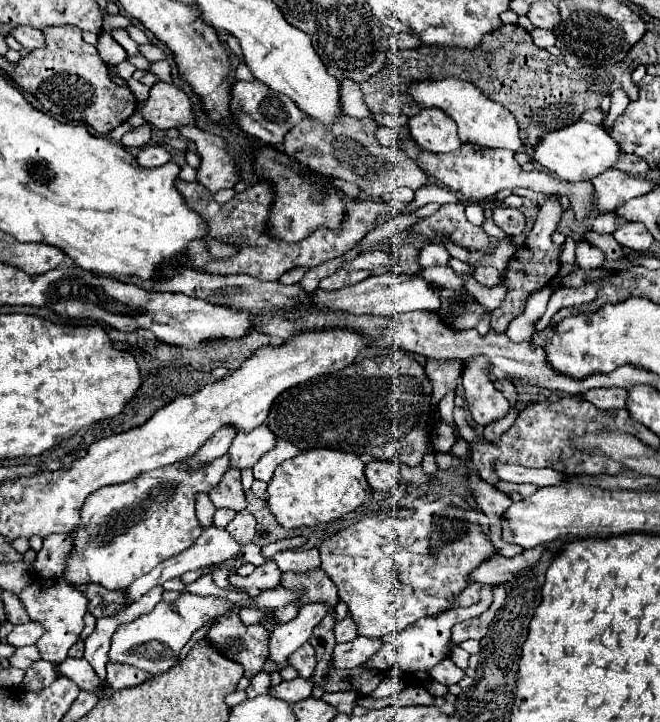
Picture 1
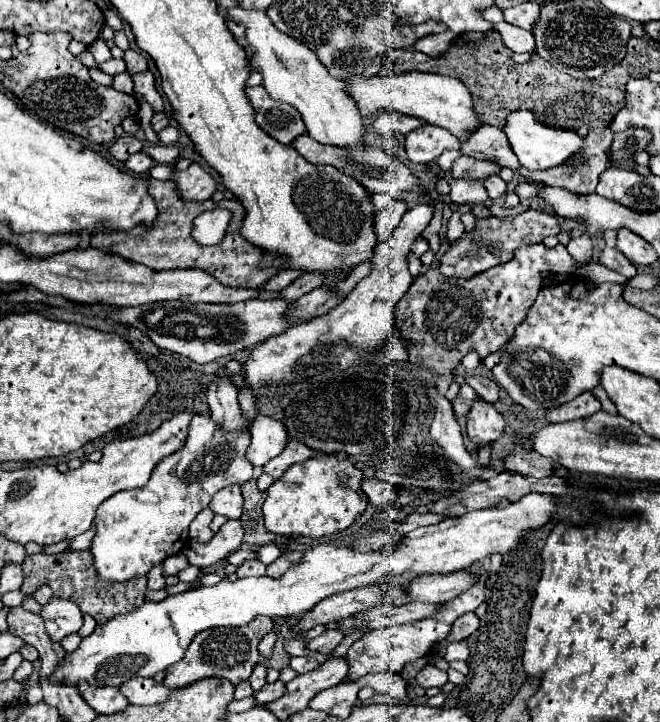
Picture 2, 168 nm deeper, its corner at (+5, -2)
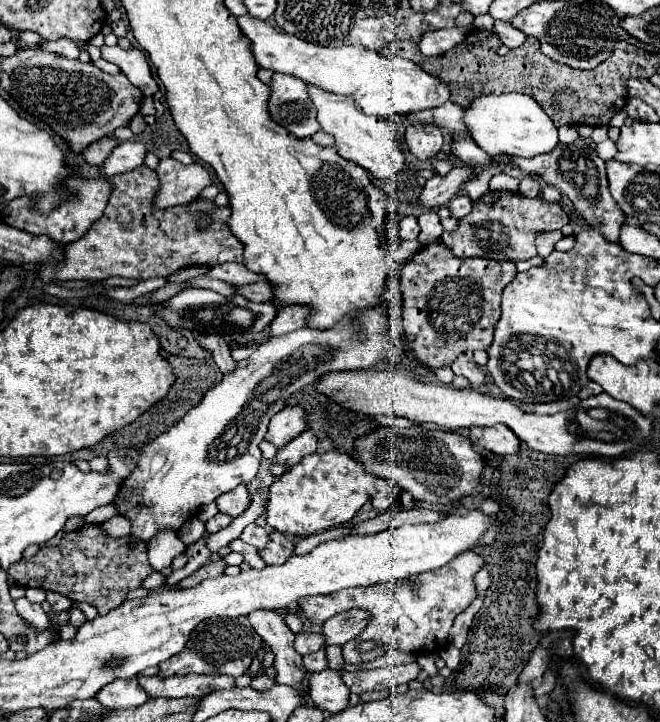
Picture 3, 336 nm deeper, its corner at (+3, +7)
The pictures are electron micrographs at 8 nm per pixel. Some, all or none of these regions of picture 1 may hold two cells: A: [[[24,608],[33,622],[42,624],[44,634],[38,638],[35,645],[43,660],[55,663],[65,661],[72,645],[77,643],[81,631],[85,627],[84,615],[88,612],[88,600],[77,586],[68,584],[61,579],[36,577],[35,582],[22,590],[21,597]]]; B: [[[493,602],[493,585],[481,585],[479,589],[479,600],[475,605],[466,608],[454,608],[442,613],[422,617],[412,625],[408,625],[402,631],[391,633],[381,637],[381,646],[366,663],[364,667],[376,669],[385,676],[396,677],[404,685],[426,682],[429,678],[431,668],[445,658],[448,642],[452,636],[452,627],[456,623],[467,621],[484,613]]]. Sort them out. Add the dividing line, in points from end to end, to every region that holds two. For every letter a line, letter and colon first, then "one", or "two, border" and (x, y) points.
A: one
B: one

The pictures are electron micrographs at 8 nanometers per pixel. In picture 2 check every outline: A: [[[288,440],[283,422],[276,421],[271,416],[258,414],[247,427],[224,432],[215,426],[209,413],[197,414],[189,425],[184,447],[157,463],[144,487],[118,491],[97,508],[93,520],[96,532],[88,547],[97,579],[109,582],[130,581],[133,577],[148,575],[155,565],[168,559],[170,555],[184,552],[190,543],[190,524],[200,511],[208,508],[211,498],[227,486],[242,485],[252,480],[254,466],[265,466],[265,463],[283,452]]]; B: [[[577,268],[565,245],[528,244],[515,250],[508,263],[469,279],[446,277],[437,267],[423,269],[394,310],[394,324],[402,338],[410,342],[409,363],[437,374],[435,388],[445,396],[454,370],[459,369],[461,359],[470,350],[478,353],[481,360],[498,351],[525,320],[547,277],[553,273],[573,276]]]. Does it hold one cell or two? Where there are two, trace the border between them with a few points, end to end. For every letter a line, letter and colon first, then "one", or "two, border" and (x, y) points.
A: two, border (247, 427), (249, 441), (244, 456), (253, 466)
B: one

